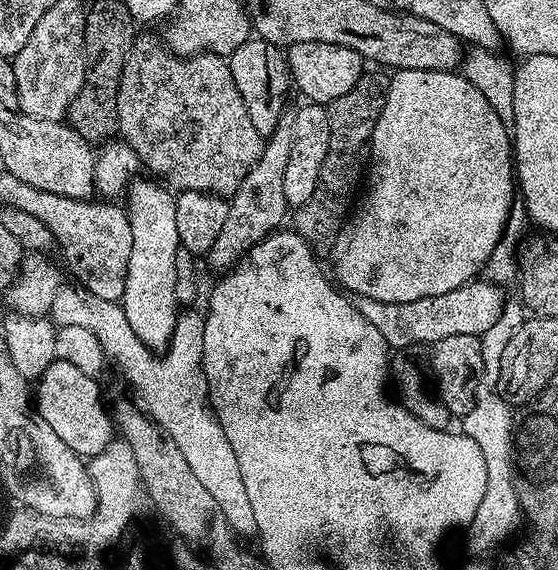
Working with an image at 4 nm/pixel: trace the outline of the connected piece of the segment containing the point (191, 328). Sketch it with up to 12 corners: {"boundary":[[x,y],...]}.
{"boundary":[[59,290],[49,318],[92,329],[216,505],[245,505],[240,461],[208,402],[205,314],[158,354],[121,302]]}

